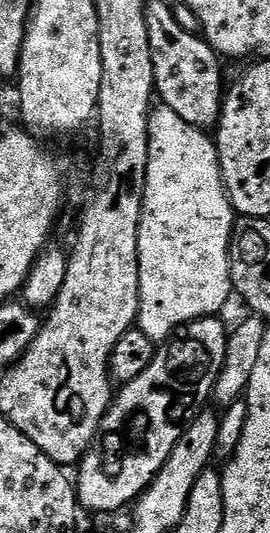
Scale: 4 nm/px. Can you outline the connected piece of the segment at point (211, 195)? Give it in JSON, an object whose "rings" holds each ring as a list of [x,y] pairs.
{"rings":[[[164,106],[154,107],[149,114],[149,161],[139,222],[141,309],[137,324],[147,338],[154,342],[168,341],[176,333],[173,332],[176,328],[192,320],[201,320],[204,316],[216,317],[229,296],[234,295],[229,265],[229,243],[234,223],[233,204],[221,177],[221,163],[214,137],[206,129],[183,122],[175,110]]]}

